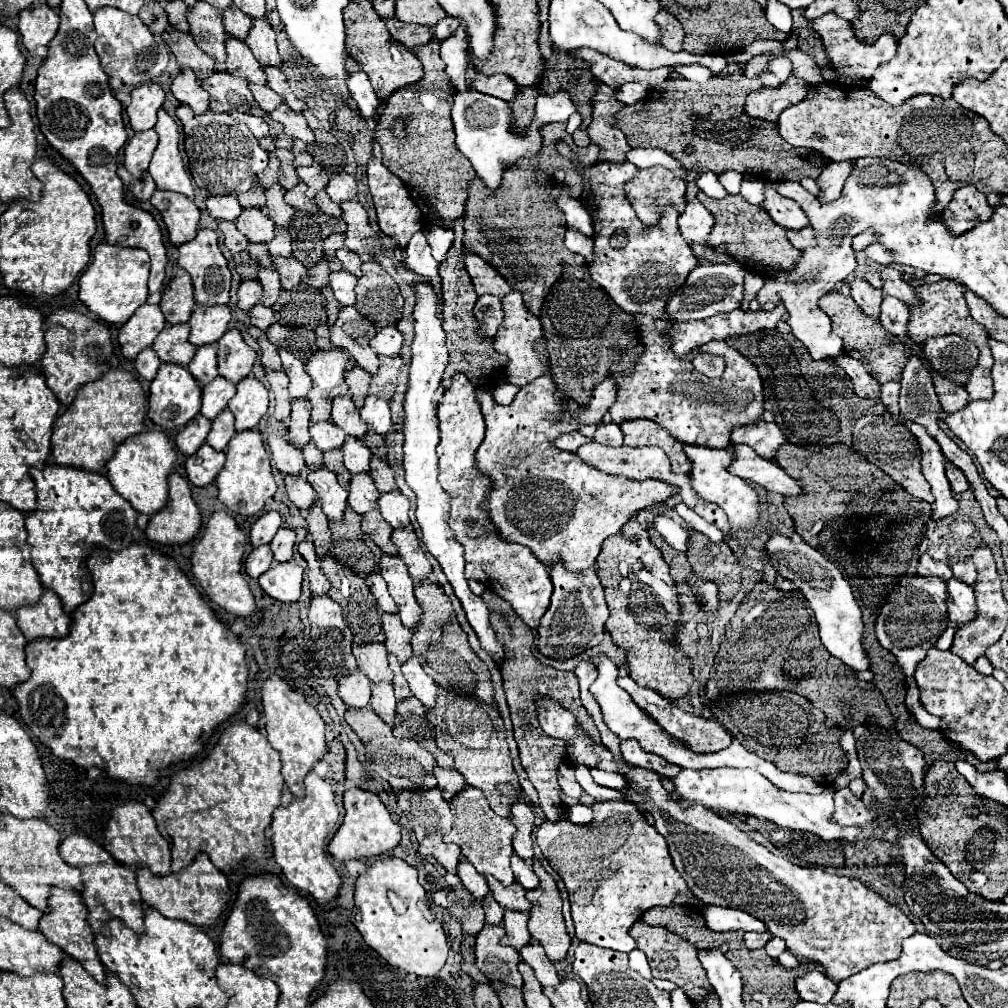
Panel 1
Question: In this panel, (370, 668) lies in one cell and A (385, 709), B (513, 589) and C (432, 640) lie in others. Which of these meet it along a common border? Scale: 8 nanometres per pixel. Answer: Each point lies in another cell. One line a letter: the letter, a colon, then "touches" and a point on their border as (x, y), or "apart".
A: touches (382, 680)
B: apart
C: apart

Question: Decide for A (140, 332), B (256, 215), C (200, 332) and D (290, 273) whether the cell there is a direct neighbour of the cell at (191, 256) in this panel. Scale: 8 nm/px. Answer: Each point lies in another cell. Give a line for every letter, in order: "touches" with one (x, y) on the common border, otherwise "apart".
A: apart
B: apart
C: touches (212, 306)
D: apart

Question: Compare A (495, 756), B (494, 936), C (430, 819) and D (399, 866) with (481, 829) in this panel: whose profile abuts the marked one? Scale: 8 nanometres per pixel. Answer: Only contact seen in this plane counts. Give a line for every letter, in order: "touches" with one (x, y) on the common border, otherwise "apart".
A: touches (488, 802)
B: apart
C: touches (449, 831)
D: apart

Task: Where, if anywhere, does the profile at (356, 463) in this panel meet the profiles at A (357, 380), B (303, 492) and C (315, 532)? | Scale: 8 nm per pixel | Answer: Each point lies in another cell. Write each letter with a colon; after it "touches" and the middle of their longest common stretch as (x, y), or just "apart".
A: apart
B: apart
C: apart

